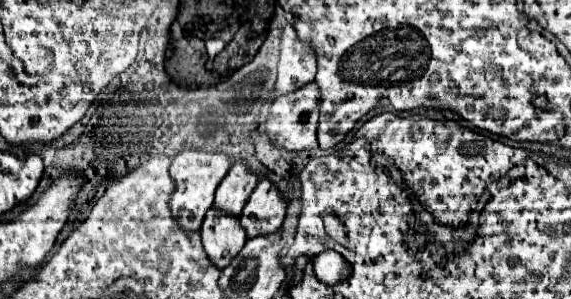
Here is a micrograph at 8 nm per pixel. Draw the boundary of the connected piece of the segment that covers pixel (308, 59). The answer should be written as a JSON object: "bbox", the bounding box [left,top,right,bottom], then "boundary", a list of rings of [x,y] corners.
{"bbox":[275,25,317,95],"boundary":[[[287,25],[281,35],[281,55],[277,63],[275,93],[287,95],[291,91],[297,91],[299,87],[305,87],[315,79],[315,71],[317,65],[311,47],[303,45],[297,39],[295,29]]]}

